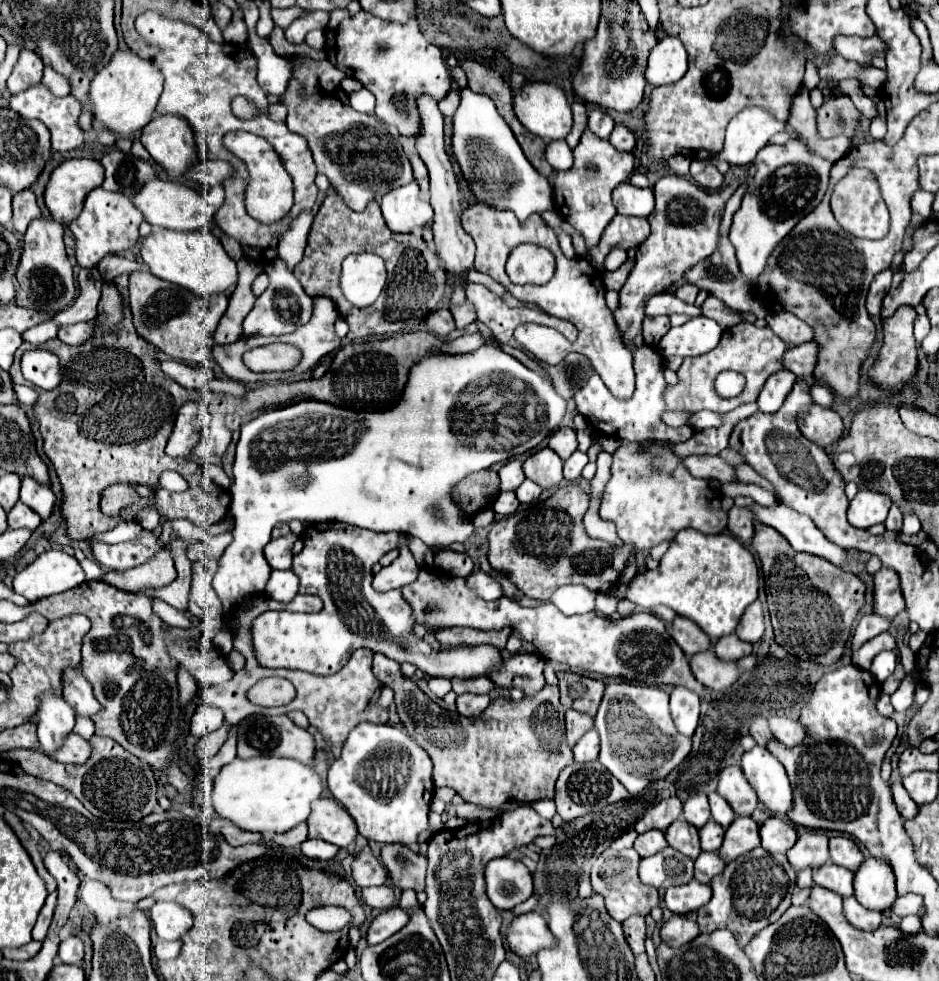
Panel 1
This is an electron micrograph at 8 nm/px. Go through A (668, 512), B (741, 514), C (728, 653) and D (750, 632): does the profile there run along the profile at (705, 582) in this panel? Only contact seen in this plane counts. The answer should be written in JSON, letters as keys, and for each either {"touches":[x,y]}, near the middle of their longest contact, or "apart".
{"A":{"touches":[697,531]},"B":{"touches":[737,538]},"C":{"touches":[723,635]},"D":{"touches":[742,613]}}

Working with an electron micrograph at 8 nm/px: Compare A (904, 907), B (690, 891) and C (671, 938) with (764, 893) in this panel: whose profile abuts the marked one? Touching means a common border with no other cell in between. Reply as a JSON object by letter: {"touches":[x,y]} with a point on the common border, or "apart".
{"A":"apart","B":{"touches":[710,897]},"C":{"touches":[698,926]}}

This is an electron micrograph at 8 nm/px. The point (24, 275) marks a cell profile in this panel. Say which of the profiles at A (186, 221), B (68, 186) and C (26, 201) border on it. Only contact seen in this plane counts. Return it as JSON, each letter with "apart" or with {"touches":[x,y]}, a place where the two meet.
{"A":"apart","B":{"touches":[57,221]},"C":{"touches":[30,223]}}

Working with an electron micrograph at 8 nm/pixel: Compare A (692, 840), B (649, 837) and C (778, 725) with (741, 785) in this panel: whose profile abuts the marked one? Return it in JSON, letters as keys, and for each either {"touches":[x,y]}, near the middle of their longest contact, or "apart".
{"A":"apart","B":"apart","C":"apart"}

